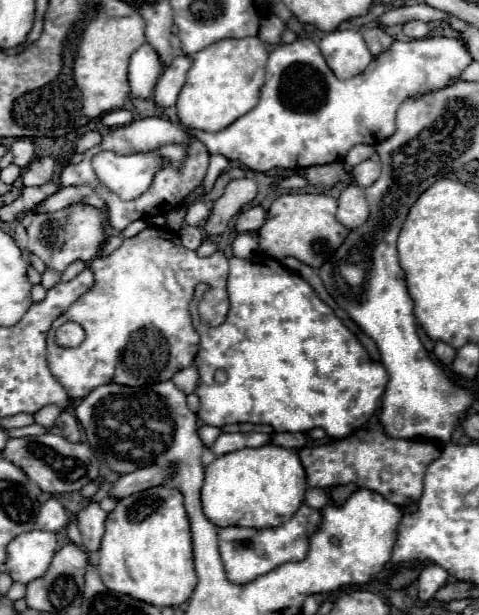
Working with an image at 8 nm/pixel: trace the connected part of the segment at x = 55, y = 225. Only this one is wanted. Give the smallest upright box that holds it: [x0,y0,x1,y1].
[27,205,105,273]

